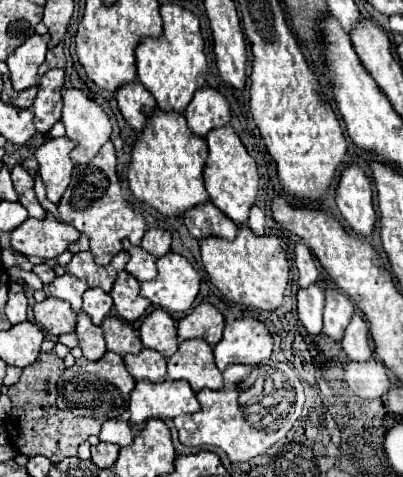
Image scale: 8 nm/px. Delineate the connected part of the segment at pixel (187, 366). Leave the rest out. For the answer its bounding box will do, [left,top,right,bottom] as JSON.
[167,339,223,393]

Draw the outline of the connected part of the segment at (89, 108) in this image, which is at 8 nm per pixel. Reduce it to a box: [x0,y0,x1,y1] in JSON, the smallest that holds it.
[63,89,111,165]

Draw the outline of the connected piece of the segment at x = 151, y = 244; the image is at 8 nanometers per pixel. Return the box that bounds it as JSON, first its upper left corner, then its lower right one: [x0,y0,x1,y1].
[141,229,171,259]

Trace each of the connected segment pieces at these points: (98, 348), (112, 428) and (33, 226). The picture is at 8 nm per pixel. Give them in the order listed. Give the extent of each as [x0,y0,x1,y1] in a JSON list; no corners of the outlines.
[[75,311,105,361],[99,419,133,447],[11,211,81,259]]

